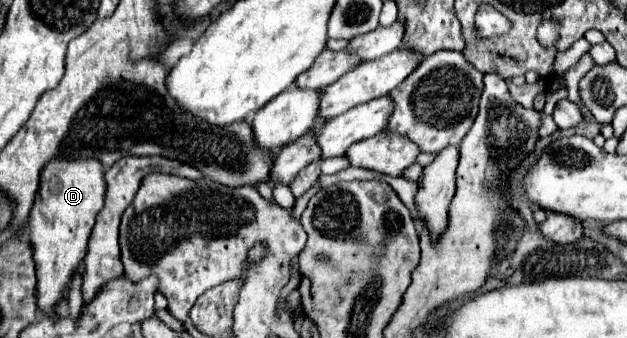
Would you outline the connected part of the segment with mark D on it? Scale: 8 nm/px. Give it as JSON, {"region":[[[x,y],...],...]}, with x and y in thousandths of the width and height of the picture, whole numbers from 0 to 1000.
{"region":[[[156,473],[83,479],[70,491],[64,556],[48,627],[45,710],[54,734],[57,781],[57,905],[77,941],[93,941],[89,899],[102,882],[115,817],[134,781],[140,704],[150,675],[153,633],[166,609],[166,497]]]}

